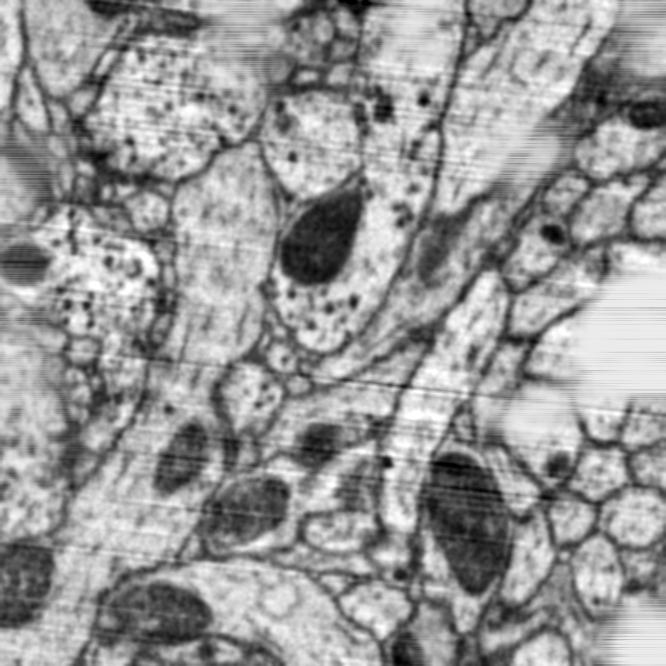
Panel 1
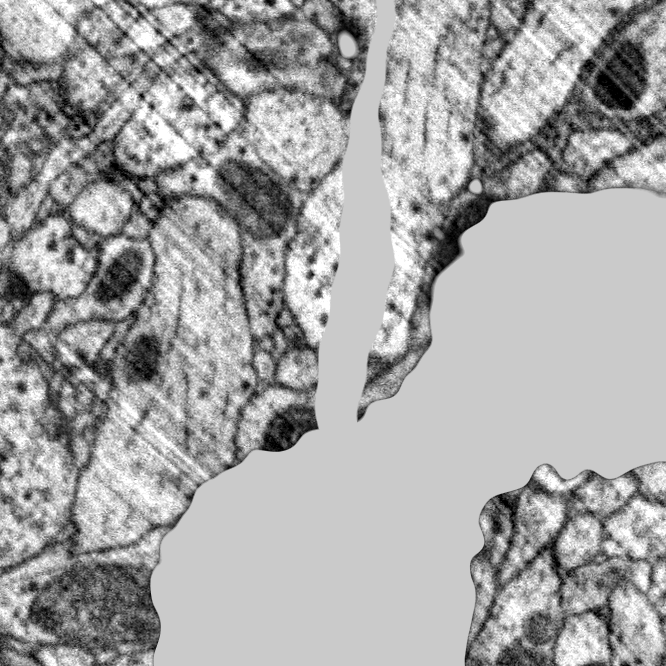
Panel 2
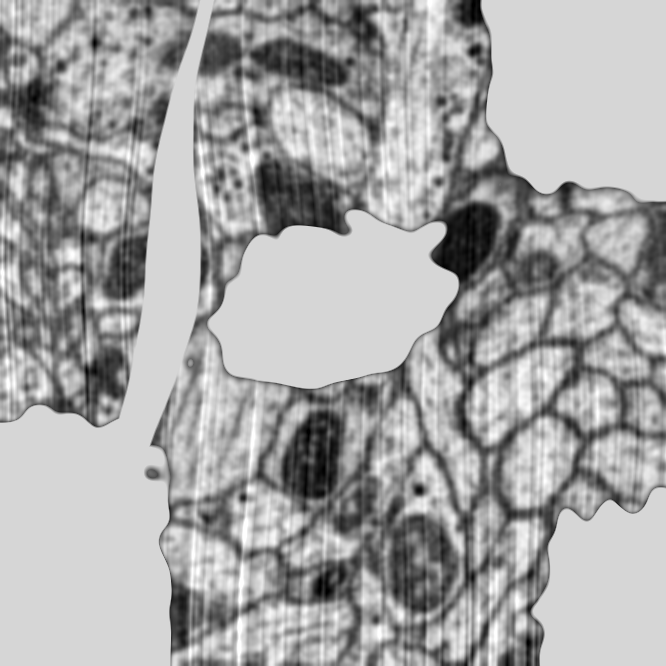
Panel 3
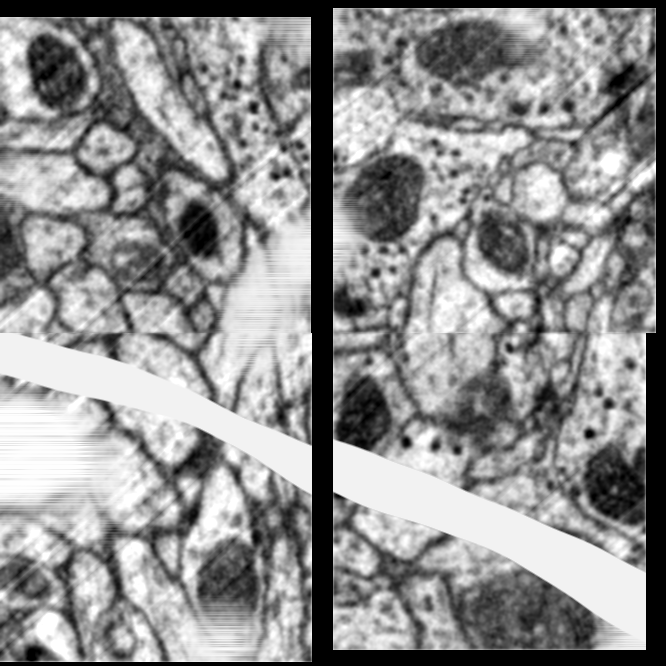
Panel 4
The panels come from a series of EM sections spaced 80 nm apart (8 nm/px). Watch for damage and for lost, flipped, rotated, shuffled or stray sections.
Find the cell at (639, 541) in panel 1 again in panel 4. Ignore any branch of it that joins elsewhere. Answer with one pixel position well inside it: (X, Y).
(15, 534)

